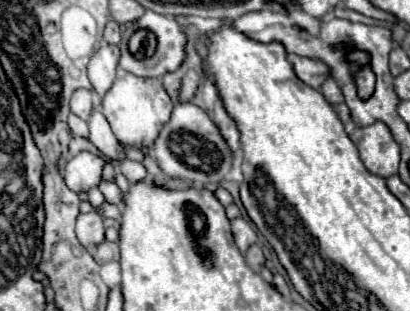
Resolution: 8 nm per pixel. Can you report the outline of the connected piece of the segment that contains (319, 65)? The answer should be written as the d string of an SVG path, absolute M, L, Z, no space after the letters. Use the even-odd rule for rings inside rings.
M290 53L288 61L292 63L296 75L314 89L320 89L320 85L330 77L330 67L320 59L310 59L310 57L300 57Z

